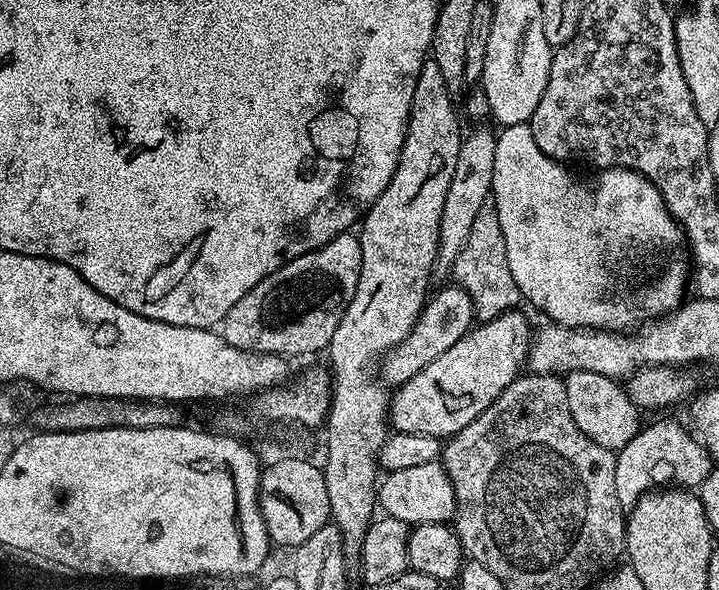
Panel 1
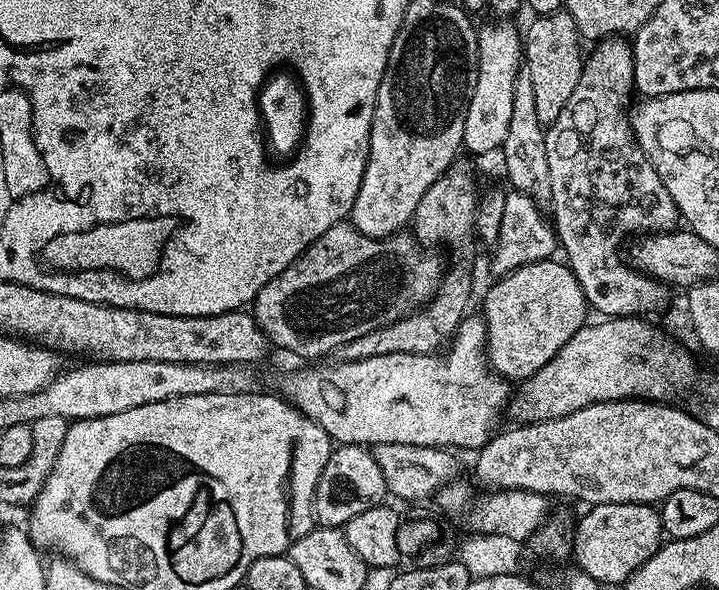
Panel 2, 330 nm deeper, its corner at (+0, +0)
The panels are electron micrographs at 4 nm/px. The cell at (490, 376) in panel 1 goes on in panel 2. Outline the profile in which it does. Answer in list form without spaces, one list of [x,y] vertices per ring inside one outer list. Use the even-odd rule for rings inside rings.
[[[553,258],[522,266],[509,276],[499,277],[484,296],[488,367],[509,382],[523,382],[538,374],[589,319],[588,300],[578,278],[567,263],[558,261]]]

